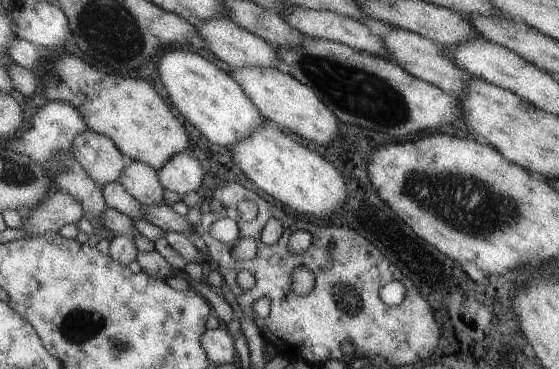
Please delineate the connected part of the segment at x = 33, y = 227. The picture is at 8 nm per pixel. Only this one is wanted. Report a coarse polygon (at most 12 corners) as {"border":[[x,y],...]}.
{"border":[[52,190],[23,220],[26,233],[58,232],[83,216],[80,201]]}

